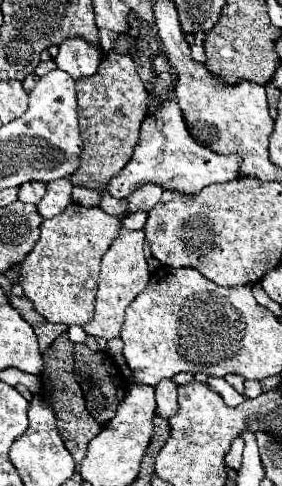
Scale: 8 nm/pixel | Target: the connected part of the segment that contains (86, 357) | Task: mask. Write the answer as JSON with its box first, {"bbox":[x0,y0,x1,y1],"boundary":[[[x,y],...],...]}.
{"bbox":[74,343,126,425],"boundary":[[[84,343],[74,347],[74,363],[76,363],[74,375],[76,375],[78,385],[82,387],[88,413],[96,419],[96,423],[106,425],[116,415],[116,409],[118,409],[120,401],[126,395],[126,379],[124,379],[124,375],[120,373],[118,365],[112,361],[112,357],[108,353],[96,353],[96,351],[88,349]]]}

